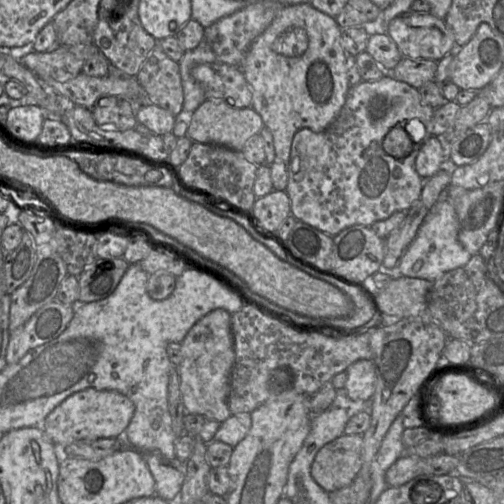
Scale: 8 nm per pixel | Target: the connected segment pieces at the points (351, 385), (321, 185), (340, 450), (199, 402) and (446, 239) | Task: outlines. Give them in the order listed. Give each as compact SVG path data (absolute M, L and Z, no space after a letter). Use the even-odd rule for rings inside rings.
M362 359L351 364L346 370L347 380L344 389L354 401L368 401L372 398L377 375L375 364L371 360Z
M389 74L384 75L381 79L376 81L363 81L355 86L350 86L346 96L346 101L337 116L337 118L322 132L313 132L308 128L298 130L292 141L290 159L288 162L288 184L285 189L290 199L291 214L294 215L298 221L302 221L330 236L336 236L343 229L352 225L371 226L374 222L383 220L391 216L396 211L407 211L415 201L417 201L422 192L425 179L419 176L415 170L416 157L424 143L432 137L434 109L422 103L418 89L410 86L407 83L394 79ZM417 119L421 121L425 127L425 136L422 140L413 144L411 153L402 158L397 159L387 154L383 149L383 140L387 133L394 127L400 126L404 128L406 124L412 120Z
M343 434L324 445L314 458L311 475L326 492L350 485L362 466L363 437Z
M217 308L199 319L181 341L181 357L177 369L186 411L222 423L232 415L228 406L230 374L235 362L231 314Z
M444 196L431 207L415 238L400 257L397 266L401 275L433 282L446 272L466 265L472 255L459 242L458 232L459 221L455 207Z

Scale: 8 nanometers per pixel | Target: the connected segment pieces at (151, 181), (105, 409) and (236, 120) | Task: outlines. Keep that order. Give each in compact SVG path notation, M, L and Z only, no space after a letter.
M67 152L65 156L76 162L88 176L99 181L111 181L127 186L172 188L173 180L165 169L153 168L139 160L111 155L96 155L85 152Z
M87 388L72 394L61 402L45 418L42 428L58 447L65 447L81 440L122 438L134 411L134 403L119 392Z
M206 99L195 111L186 116L187 136L193 142L217 144L242 151L247 140L260 132L264 123L261 116L250 106L234 108L222 99Z

